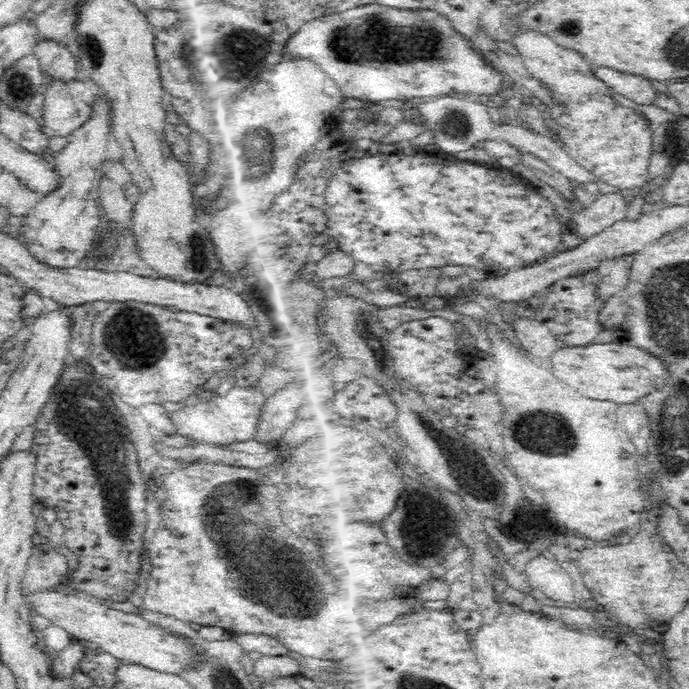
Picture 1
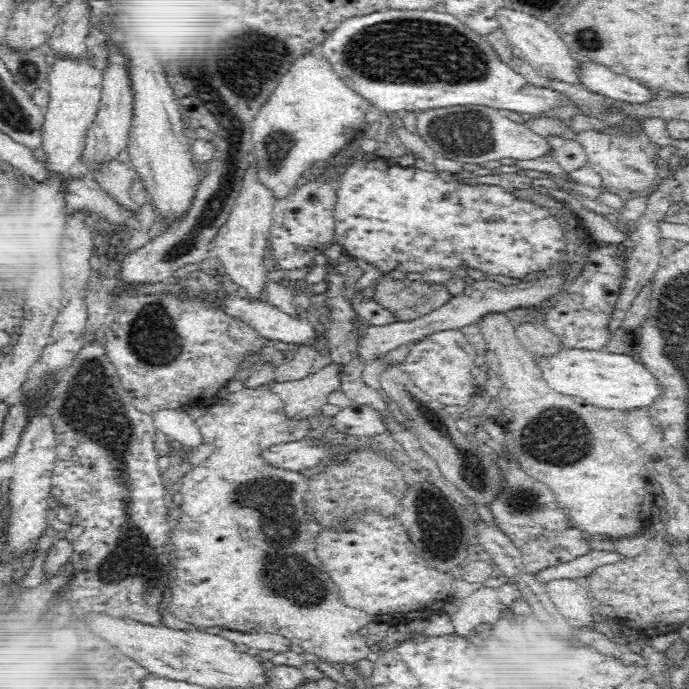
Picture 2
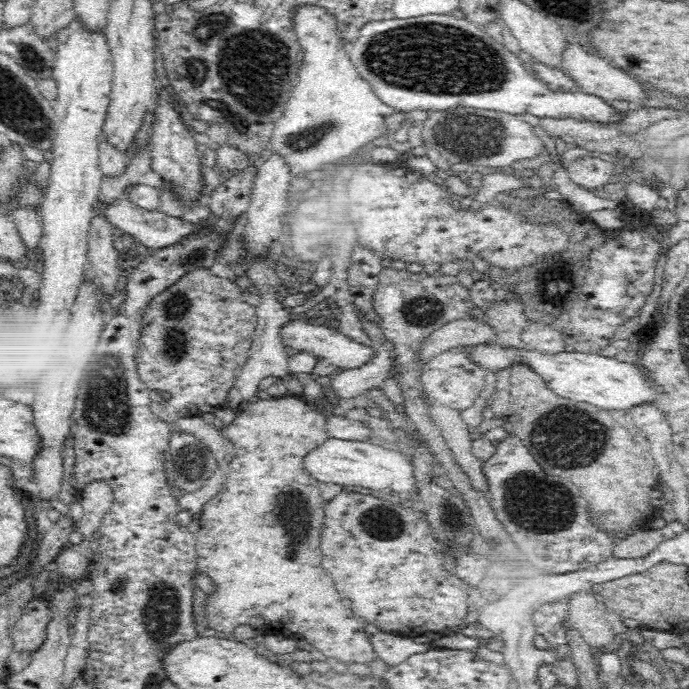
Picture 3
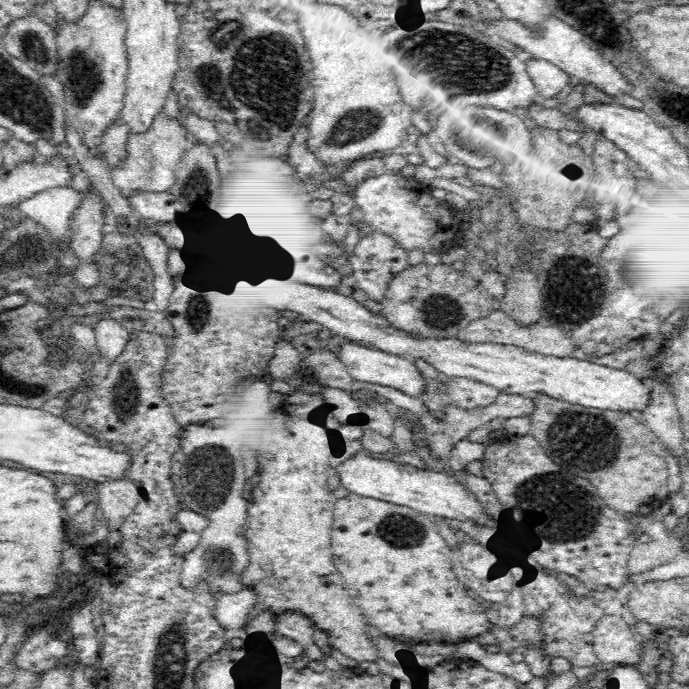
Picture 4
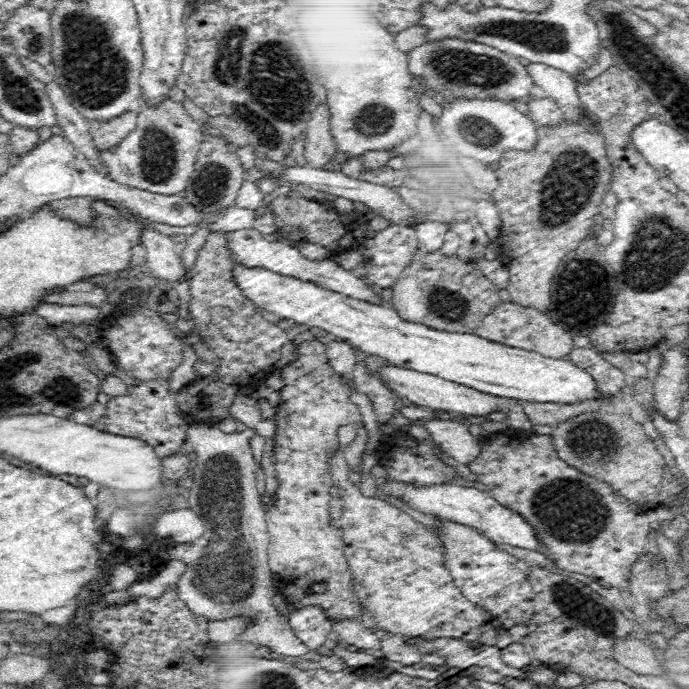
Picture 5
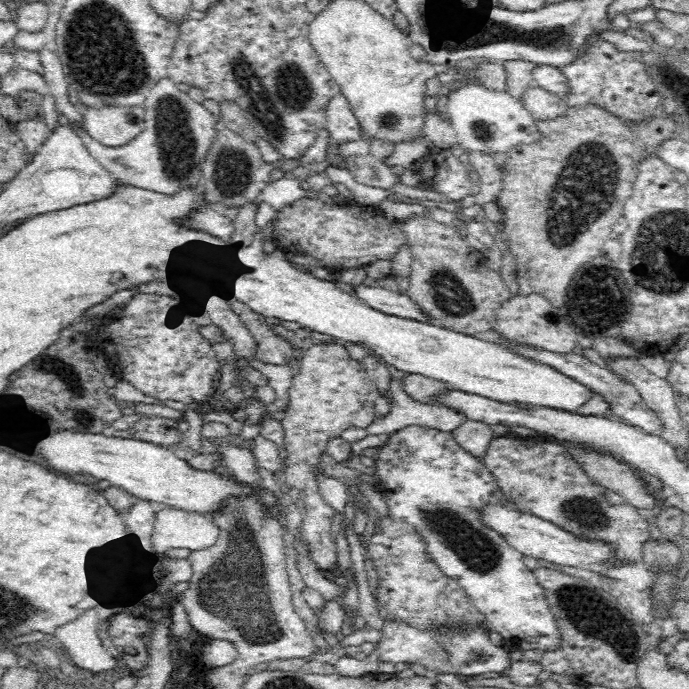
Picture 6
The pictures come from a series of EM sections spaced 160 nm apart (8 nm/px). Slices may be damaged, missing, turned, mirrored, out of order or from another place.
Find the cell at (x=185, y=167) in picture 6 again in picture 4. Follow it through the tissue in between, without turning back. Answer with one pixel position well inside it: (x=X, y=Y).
(x=152, y=159)

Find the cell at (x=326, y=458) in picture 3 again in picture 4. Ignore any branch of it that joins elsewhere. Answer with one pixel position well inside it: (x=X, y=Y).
(x=437, y=495)

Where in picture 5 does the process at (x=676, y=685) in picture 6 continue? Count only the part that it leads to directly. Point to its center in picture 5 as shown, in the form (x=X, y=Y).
(x=635, y=654)

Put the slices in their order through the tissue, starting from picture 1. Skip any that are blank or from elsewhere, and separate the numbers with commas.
1, 2, 3, 4, 5, 6

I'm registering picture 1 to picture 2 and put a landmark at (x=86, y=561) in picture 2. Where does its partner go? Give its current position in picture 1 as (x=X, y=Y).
(x=87, y=566)

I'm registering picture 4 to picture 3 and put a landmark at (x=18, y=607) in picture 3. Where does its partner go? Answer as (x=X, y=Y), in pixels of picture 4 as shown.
(x=22, y=609)

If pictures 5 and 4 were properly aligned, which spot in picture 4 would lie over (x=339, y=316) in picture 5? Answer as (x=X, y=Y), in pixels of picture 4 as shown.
(x=343, y=318)

